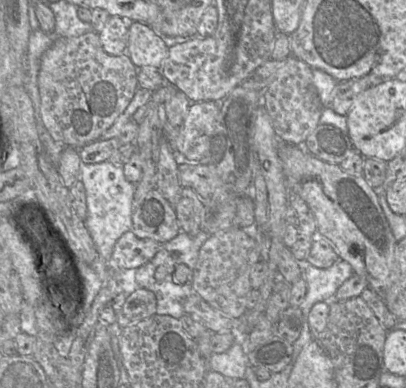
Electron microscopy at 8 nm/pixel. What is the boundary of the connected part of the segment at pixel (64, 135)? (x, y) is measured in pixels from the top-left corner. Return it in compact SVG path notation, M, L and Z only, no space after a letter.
M94 31L77 37L55 38L42 55L38 72L40 116L51 137L59 143L77 149L100 139L125 111L139 88L137 71L138 68L126 52L119 56L107 54Z

